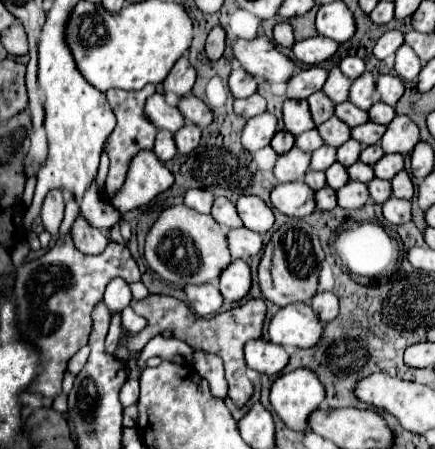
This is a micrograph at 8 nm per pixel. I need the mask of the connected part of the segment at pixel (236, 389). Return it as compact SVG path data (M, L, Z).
M149 295L147 299L143 299L143 303L159 303L159 307L155 305L147 305L143 309L143 317L149 321L149 325L135 335L135 339L131 341L129 351L139 351L145 347L145 343L157 335L157 331L165 331L171 329L175 331L175 337L185 341L187 345L191 345L193 349L205 351L205 353L215 353L223 359L225 363L225 373L227 373L227 381L229 381L229 391L231 391L231 399L237 407L243 407L251 397L253 397L253 383L247 377L247 365L243 359L243 347L247 341L251 339L261 339L263 333L263 321L267 315L267 307L263 303L263 299L251 299L247 303L241 303L225 313L217 313L209 319L195 315L187 303L175 299L175 297L167 297L167 295Z

